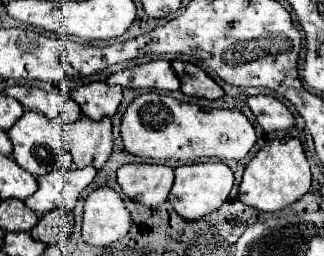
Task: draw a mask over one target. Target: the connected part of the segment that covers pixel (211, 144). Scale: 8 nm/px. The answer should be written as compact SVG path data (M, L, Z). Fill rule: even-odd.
M144 92L126 108L120 124L124 148L142 158L182 160L194 158L220 158L242 160L256 144L256 132L250 120L238 110L212 110L202 112L194 104L182 104L162 92Z

